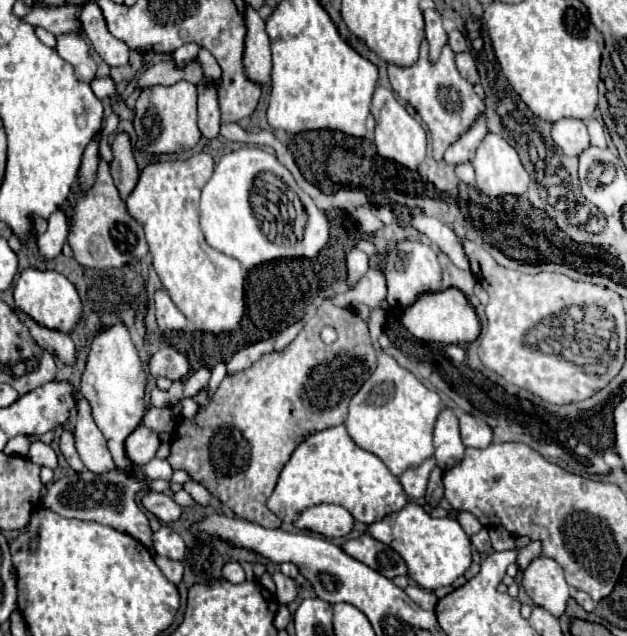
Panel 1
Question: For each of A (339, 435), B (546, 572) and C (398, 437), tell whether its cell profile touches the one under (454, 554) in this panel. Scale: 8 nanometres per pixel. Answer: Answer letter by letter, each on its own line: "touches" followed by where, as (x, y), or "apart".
A: touches (387, 514)
B: apart
C: apart

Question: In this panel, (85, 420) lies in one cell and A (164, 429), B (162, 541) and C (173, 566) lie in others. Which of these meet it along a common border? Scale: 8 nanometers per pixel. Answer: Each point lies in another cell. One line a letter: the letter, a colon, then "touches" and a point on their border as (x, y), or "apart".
A: apart
B: apart
C: apart

